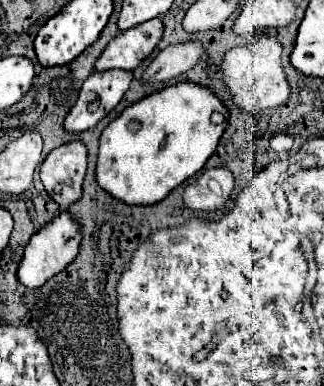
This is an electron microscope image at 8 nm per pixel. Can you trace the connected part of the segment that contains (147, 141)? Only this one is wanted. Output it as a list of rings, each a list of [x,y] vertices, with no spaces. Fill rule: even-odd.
[[[177,83],[165,87],[127,107],[101,133],[97,159],[99,187],[127,205],[159,203],[177,185],[203,169],[205,161],[213,155],[219,137],[225,131],[225,123],[211,123],[211,115],[215,111],[229,117],[229,111],[219,97],[195,83]],[[133,121],[139,123],[137,131],[129,127]]]

